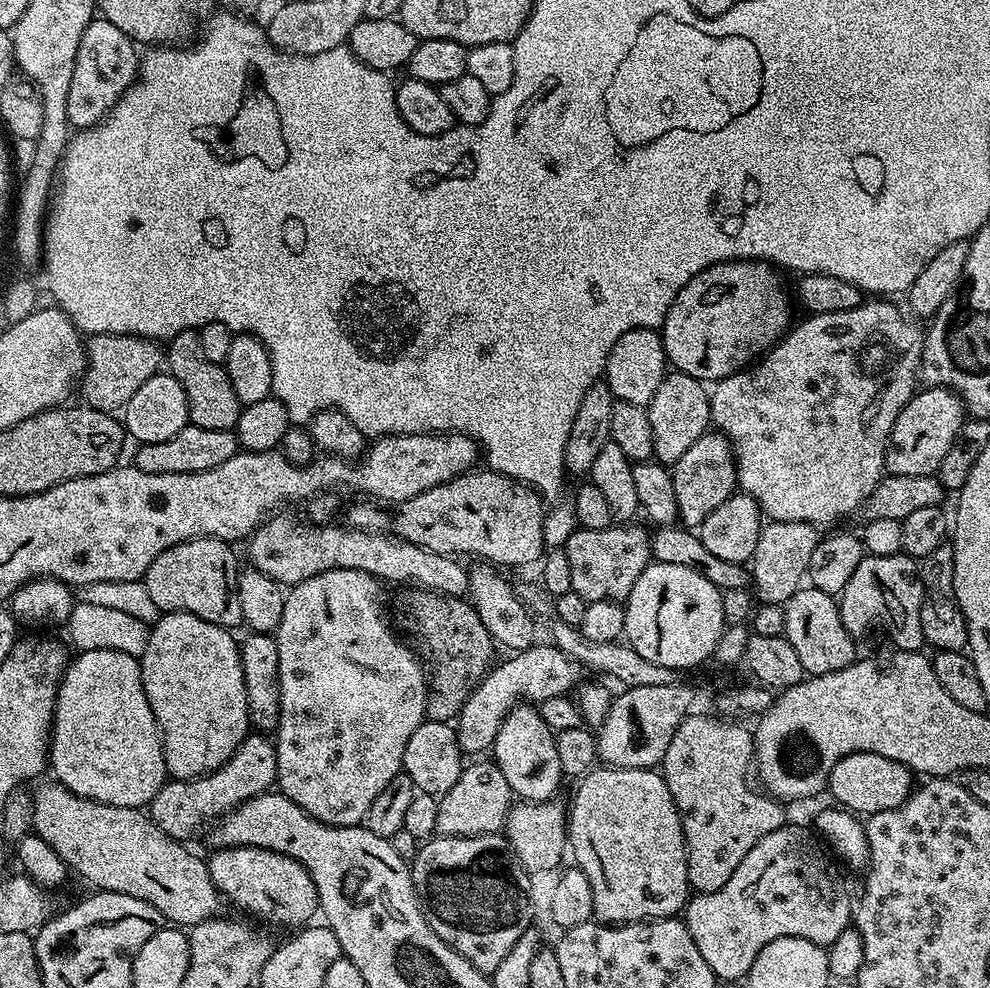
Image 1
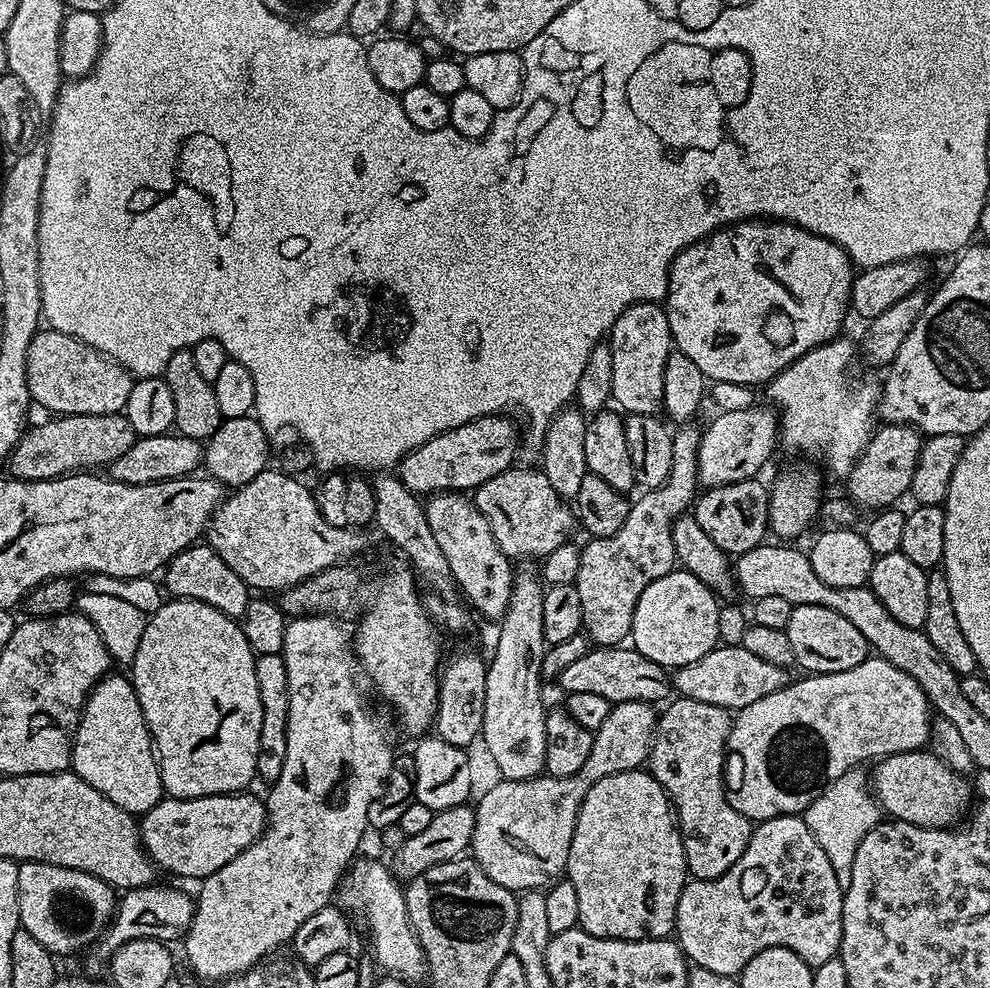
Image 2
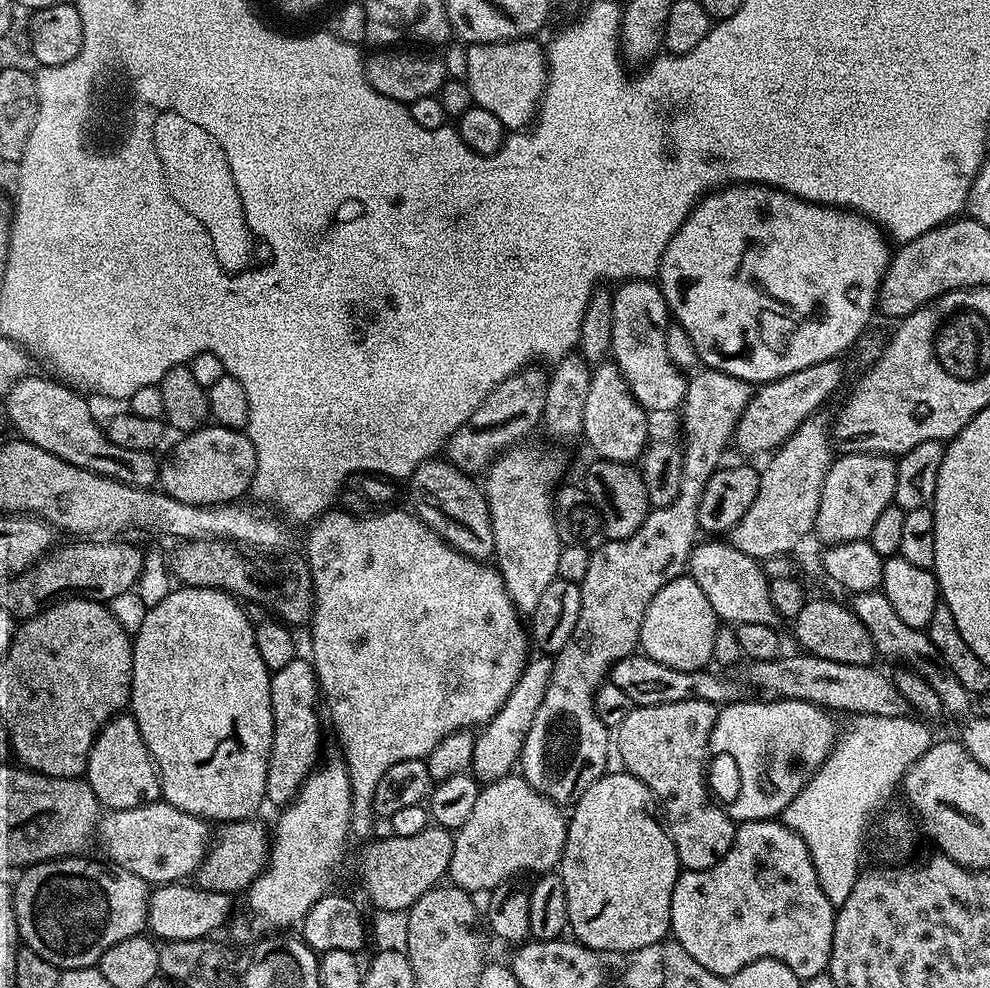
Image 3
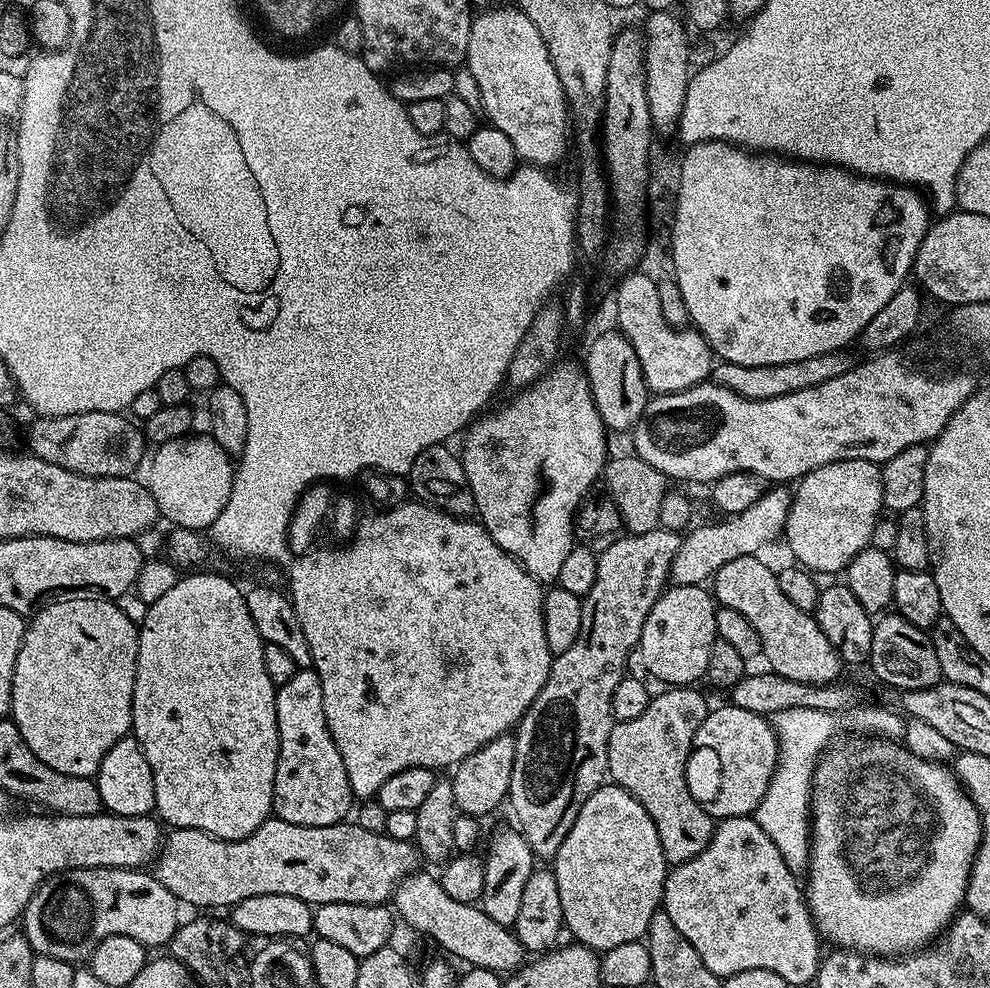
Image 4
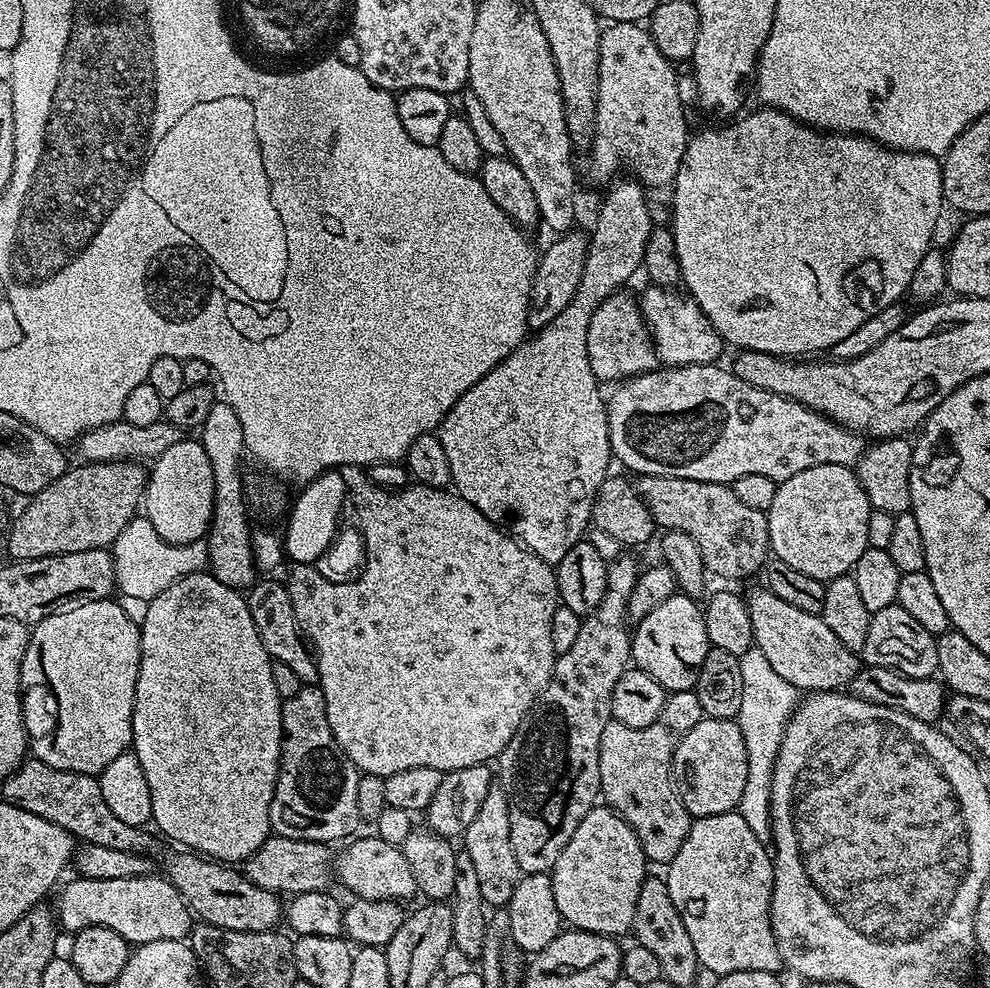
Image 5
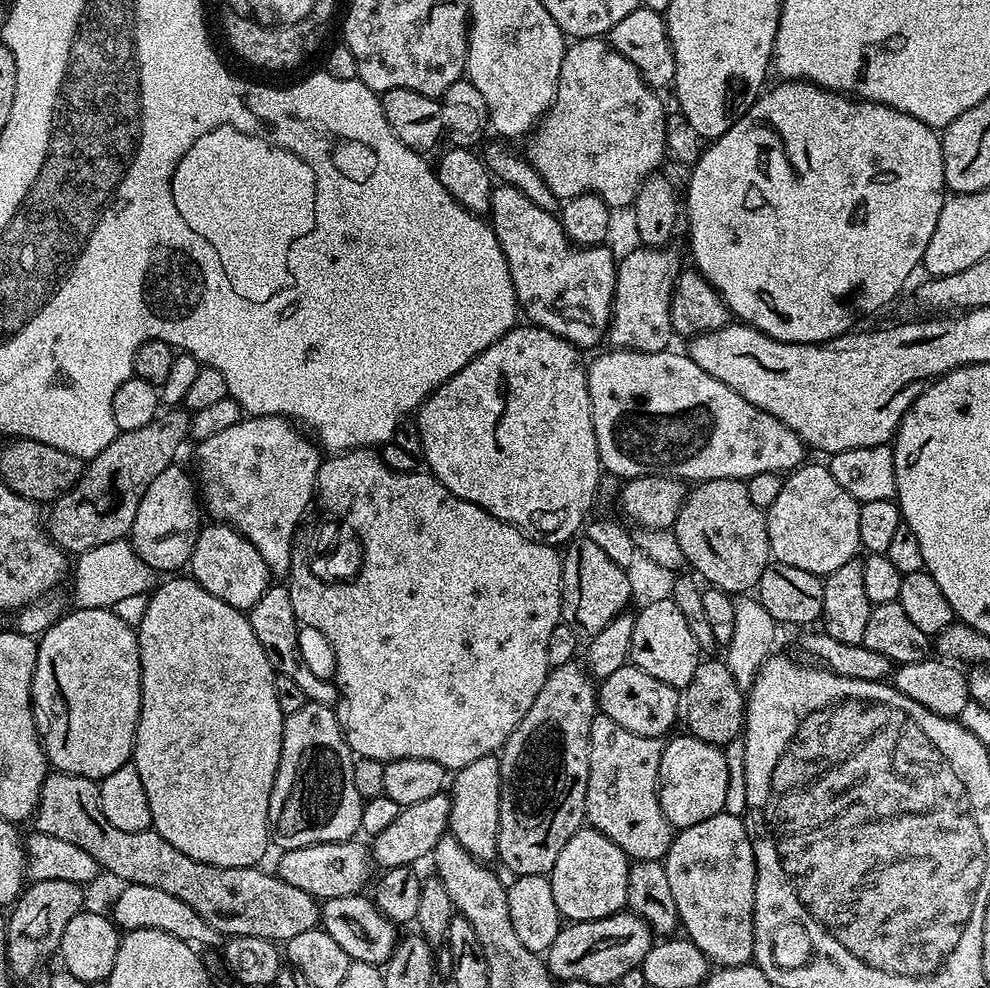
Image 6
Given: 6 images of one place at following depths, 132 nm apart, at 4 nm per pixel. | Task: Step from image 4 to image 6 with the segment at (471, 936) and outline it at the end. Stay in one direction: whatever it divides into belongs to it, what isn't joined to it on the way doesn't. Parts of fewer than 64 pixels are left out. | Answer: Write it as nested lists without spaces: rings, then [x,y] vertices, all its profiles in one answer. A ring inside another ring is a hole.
[[[359,839],[340,840],[336,844],[334,842],[326,842],[325,844],[311,844],[305,848],[290,848],[279,853],[280,861],[274,867],[275,875],[281,876],[286,882],[290,882],[290,886],[298,886],[298,890],[306,890],[306,894],[316,897],[317,900],[323,902],[330,898],[342,898],[343,896],[355,896],[363,893],[364,883],[368,880],[368,875],[374,869],[374,861],[367,843],[359,844]]]

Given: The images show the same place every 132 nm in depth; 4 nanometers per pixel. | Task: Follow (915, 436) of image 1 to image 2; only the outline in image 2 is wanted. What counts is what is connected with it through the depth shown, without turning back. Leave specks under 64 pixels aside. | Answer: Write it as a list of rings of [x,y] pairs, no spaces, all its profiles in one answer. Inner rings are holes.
[[[884,424],[877,427],[863,454],[848,471],[847,499],[861,509],[883,510],[895,505],[899,496],[907,497],[912,487],[914,466],[918,466],[921,443],[921,433],[907,424]]]

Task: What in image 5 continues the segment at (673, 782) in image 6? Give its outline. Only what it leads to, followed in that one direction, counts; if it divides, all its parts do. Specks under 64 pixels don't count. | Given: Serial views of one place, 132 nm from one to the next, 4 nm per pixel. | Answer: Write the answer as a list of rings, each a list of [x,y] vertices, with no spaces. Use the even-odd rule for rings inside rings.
[[[709,716],[699,720],[682,738],[672,759],[678,795],[693,818],[739,809],[742,790],[746,790],[747,773],[746,742],[742,742],[742,730],[735,719]]]

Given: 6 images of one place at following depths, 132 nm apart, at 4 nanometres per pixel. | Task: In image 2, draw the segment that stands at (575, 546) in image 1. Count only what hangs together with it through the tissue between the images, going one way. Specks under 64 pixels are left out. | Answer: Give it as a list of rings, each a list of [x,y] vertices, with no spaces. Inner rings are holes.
[[[688,422],[680,428],[672,432],[673,454],[671,455],[670,474],[664,484],[653,488],[651,490],[641,491],[640,497],[637,500],[633,499],[628,506],[628,513],[626,514],[626,522],[622,522],[622,530],[618,530],[618,534],[613,536],[598,536],[589,539],[580,550],[580,569],[578,570],[578,578],[575,586],[578,590],[578,598],[582,602],[582,622],[584,623],[583,631],[586,633],[589,641],[596,646],[620,646],[625,643],[632,635],[632,623],[634,622],[634,610],[638,606],[638,598],[642,598],[642,590],[646,590],[646,586],[650,586],[650,582],[654,582],[658,578],[662,578],[666,574],[670,574],[678,564],[676,559],[676,551],[674,550],[674,534],[672,533],[672,523],[676,521],[679,516],[685,515],[693,507],[694,501],[698,495],[698,489],[701,487],[700,479],[698,478],[698,446],[700,445],[701,429],[695,428],[695,423]]]

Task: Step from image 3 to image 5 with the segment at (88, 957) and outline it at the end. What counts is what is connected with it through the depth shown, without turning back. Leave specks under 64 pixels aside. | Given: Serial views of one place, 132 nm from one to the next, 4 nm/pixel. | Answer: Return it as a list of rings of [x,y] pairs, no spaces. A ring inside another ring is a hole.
[[[158,874],[126,879],[77,877],[60,894],[56,916],[59,925],[75,934],[90,925],[113,929],[131,945],[152,941],[184,940],[191,935],[194,918],[184,897],[165,877]]]

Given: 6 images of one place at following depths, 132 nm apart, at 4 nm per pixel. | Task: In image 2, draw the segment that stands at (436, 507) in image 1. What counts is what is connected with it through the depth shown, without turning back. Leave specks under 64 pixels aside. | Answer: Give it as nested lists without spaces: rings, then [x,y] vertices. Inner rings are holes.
[[[513,466],[490,482],[475,489],[474,501],[490,524],[498,546],[509,558],[536,556],[543,558],[550,550],[569,543],[572,531],[577,531],[578,517],[573,505],[550,486],[546,474],[539,467]]]

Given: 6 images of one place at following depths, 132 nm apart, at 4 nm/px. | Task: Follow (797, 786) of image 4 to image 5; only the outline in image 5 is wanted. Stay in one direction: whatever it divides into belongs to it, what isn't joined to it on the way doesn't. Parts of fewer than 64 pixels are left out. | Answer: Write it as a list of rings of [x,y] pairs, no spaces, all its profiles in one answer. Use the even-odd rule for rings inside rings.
[[[753,646],[746,654],[739,656],[742,670],[742,706],[734,717],[736,725],[742,730],[742,742],[746,742],[746,790],[742,790],[739,811],[746,818],[746,826],[754,830],[759,840],[768,842],[772,839],[770,823],[770,790],[772,789],[772,771],[778,750],[782,746],[784,731],[788,719],[798,703],[798,690],[786,682],[786,678],[770,667],[770,661],[762,650]]]

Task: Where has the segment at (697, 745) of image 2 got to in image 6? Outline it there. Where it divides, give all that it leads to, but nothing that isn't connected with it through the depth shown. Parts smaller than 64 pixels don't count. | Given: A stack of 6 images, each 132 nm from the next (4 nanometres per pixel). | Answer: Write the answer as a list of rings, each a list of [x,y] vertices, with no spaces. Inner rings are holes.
[[[598,714],[594,722],[590,722],[590,778],[586,782],[586,806],[584,814],[587,823],[596,828],[614,846],[618,846],[629,858],[629,861],[658,860],[667,856],[674,829],[662,814],[660,805],[660,763],[664,753],[665,741],[659,736],[643,736],[626,730],[626,726],[618,726],[614,718]]]

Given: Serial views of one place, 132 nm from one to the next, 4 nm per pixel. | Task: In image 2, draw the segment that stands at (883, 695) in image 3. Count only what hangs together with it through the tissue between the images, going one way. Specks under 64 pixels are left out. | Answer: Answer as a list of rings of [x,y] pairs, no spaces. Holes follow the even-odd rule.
[[[726,644],[711,648],[698,662],[675,669],[674,688],[683,699],[739,710],[750,706],[750,702],[758,702],[758,698],[766,698],[766,694],[774,694],[774,690],[782,690],[790,683],[788,674],[788,668],[774,666],[774,662],[750,654],[739,644]]]

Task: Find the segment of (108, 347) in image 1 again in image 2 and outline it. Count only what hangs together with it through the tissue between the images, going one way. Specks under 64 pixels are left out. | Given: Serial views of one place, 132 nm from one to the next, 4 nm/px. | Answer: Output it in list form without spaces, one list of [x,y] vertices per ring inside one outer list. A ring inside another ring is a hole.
[[[49,327],[34,334],[26,354],[25,372],[29,397],[49,408],[52,411],[49,413],[62,416],[123,413],[134,383],[132,373],[117,360],[111,360],[70,334]]]

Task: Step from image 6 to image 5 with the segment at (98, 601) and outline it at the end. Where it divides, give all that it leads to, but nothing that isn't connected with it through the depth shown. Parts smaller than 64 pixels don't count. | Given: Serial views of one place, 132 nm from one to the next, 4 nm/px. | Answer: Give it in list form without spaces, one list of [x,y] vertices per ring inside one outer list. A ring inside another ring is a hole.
[[[138,514],[115,539],[110,549],[115,562],[117,589],[121,595],[149,602],[168,589],[174,581],[203,571],[208,565],[208,545],[204,540],[170,544],[160,538],[148,518]]]

